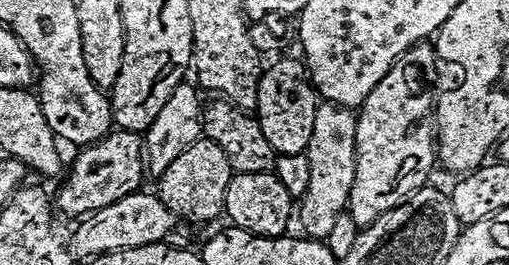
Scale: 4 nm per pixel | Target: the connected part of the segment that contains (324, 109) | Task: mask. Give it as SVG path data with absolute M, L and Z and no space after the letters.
M328 102L316 110L315 126L305 155L311 166L311 179L297 208L297 218L303 222L304 233L310 239L325 240L349 203L357 162L357 116L348 108Z

